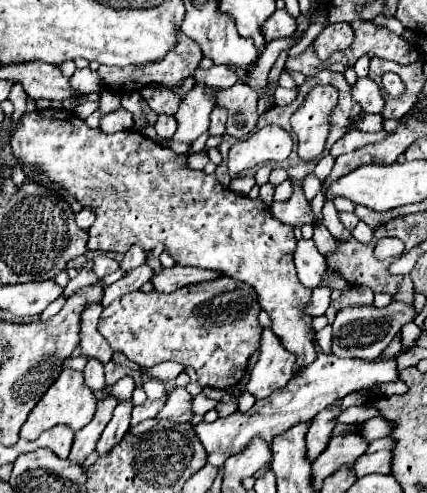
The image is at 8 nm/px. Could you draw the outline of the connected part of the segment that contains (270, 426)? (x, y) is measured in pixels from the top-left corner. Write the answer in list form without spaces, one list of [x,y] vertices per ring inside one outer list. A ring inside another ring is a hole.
[[[319,351],[317,359],[301,369],[285,389],[275,391],[271,397],[257,401],[249,413],[233,413],[223,419],[217,419],[215,423],[199,423],[195,425],[195,433],[199,435],[209,459],[207,463],[219,467],[225,463],[229,455],[235,455],[247,447],[247,443],[253,437],[263,437],[267,443],[273,441],[275,435],[281,435],[295,423],[303,423],[313,419],[321,409],[327,405],[335,403],[337,399],[343,399],[349,393],[363,391],[363,389],[373,389],[381,383],[391,383],[399,379],[397,371],[397,357],[383,357],[379,355],[373,361],[363,361],[363,359],[339,359],[335,355],[325,355]]]

